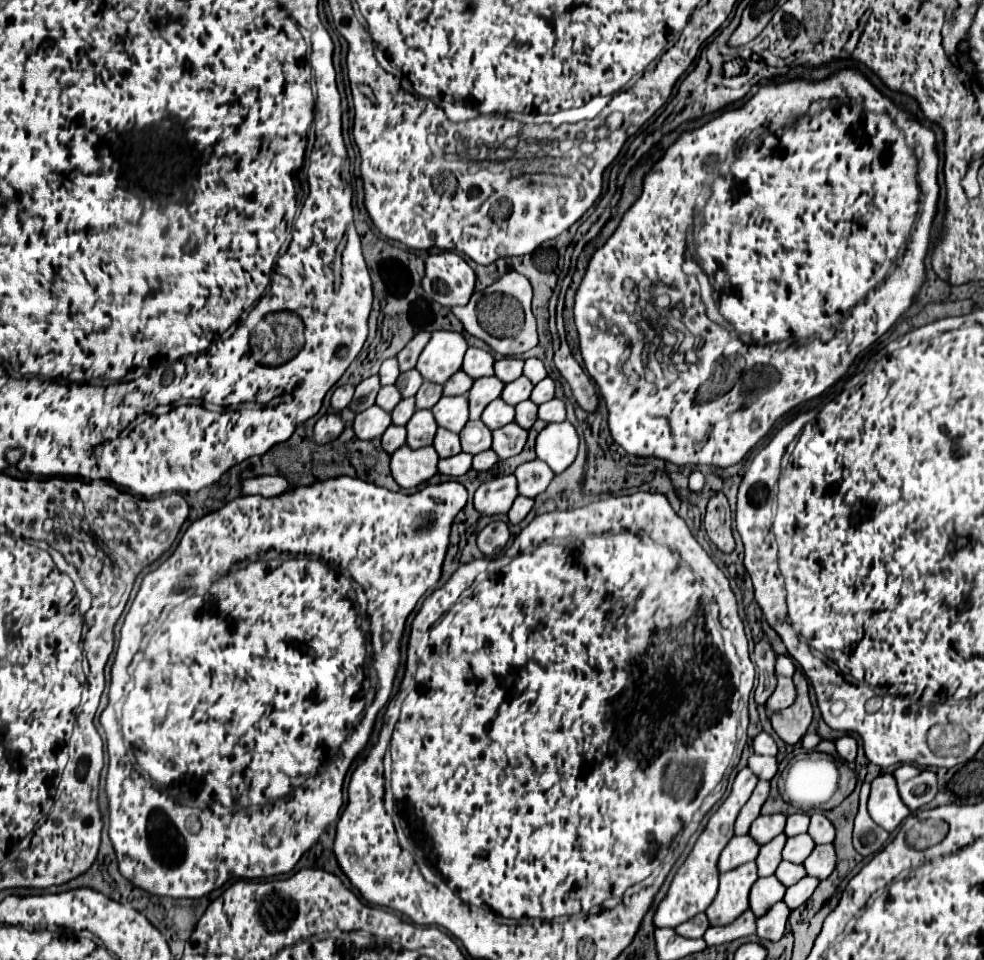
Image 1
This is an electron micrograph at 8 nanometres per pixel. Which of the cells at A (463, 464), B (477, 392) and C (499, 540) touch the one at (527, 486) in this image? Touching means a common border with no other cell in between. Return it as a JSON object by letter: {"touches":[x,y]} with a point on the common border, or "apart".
{"A":"apart","B":"apart","C":"apart"}

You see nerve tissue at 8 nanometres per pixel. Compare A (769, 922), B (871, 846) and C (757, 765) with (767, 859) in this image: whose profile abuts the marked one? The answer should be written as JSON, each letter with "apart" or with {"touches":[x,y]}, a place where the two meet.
{"A":"apart","B":"apart","C":"apart"}

